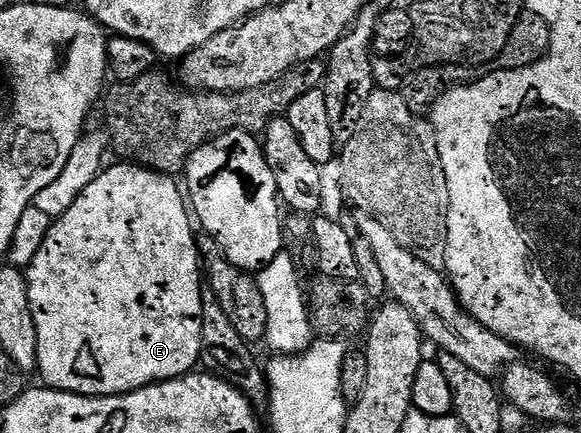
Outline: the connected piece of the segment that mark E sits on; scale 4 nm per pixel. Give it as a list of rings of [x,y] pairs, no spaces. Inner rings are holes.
[[[136,163],[117,164],[121,165],[110,164],[102,168],[101,174],[91,182],[87,191],[83,191],[83,195],[79,195],[79,199],[75,199],[75,203],[67,207],[63,216],[50,224],[47,239],[43,239],[43,247],[39,247],[39,255],[35,255],[35,259],[27,267],[31,315],[35,315],[35,331],[39,335],[37,373],[45,380],[42,382],[48,388],[62,389],[64,393],[77,393],[81,397],[118,397],[121,393],[133,393],[148,385],[173,381],[194,372],[201,359],[203,262],[197,251],[197,237],[193,233],[194,222],[191,220],[186,194],[180,184],[177,186],[173,182],[176,180],[172,176],[156,173],[154,169],[146,169]]]

